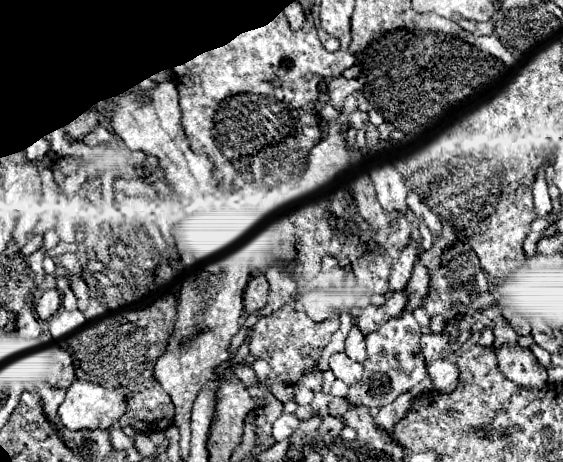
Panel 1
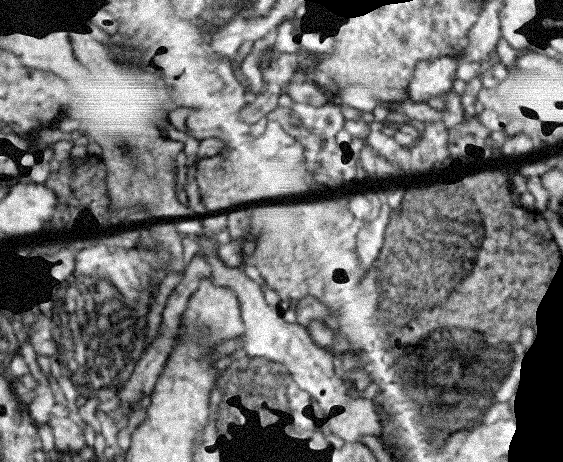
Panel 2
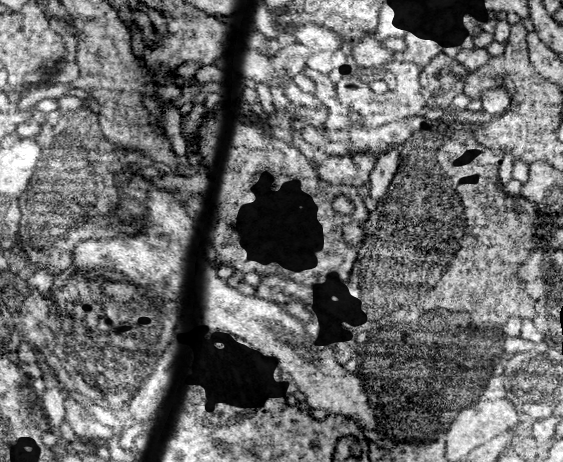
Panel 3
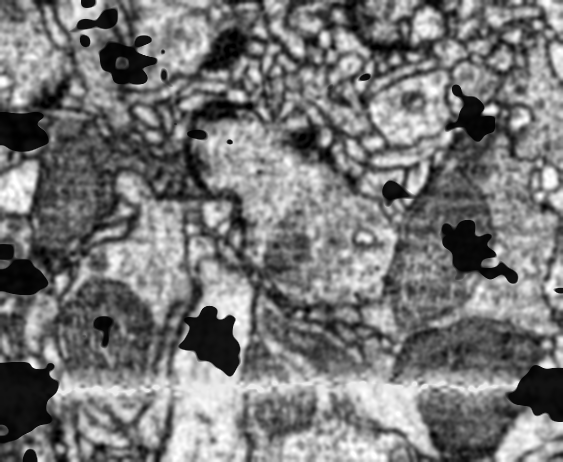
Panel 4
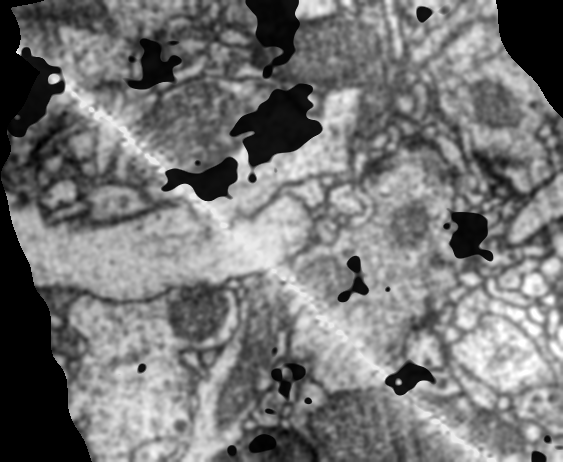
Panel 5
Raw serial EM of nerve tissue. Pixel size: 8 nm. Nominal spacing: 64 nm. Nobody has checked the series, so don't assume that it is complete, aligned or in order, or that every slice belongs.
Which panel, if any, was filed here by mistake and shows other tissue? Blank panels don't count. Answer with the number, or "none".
none

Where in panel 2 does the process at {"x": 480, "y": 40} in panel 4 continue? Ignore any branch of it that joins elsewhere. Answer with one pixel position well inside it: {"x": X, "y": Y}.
{"x": 491, "y": 101}

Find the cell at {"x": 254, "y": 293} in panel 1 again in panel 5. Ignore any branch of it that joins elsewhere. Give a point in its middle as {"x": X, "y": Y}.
{"x": 342, "y": 197}

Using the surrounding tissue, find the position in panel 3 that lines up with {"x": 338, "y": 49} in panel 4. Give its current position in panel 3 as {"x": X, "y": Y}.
{"x": 297, "y": 29}

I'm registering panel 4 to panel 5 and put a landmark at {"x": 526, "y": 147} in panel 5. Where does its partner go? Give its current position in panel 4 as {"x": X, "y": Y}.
{"x": 221, "y": 23}

